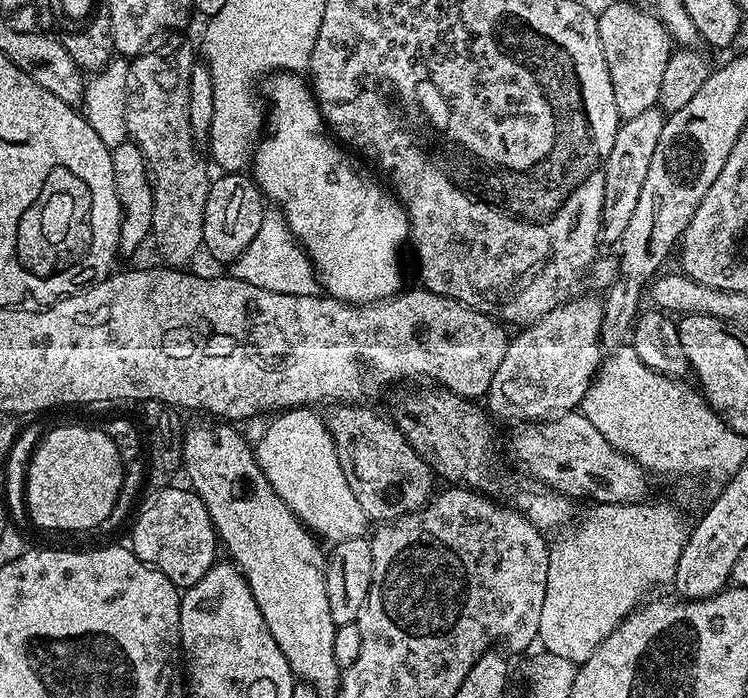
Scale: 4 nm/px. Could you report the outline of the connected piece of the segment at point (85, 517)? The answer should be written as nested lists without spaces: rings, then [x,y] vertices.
[[[68,424],[40,440],[28,462],[26,507],[31,523],[56,532],[99,529],[114,510],[124,481],[124,465],[118,446],[103,430]]]

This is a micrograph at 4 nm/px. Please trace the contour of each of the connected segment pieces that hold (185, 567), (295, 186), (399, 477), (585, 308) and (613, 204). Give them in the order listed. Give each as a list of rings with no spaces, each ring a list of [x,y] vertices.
[[[162,488],[151,493],[152,497],[144,504],[144,509],[140,513],[135,513],[132,524],[132,541],[130,547],[132,553],[138,559],[152,567],[157,568],[174,586],[181,590],[193,588],[204,575],[211,570],[213,564],[217,563],[216,544],[218,548],[218,533],[216,527],[212,525],[210,514],[202,502],[202,498],[191,490],[174,490],[172,488]]]
[[[279,70],[267,77],[268,85],[262,88],[266,97],[266,127],[250,161],[251,175],[265,197],[271,203],[273,200],[276,203],[273,205],[284,213],[284,221],[296,235],[300,247],[308,253],[327,295],[335,300],[345,300],[347,304],[373,304],[388,300],[402,288],[400,247],[410,236],[408,215],[395,195],[385,185],[384,189],[351,151],[345,150],[329,135],[320,114],[320,105],[316,103],[305,77],[303,80],[300,76],[303,75]]]
[[[336,404],[324,416],[324,425],[334,438],[338,450],[338,462],[342,462],[342,474],[358,498],[358,506],[366,510],[369,521],[391,522],[410,512],[419,512],[433,495],[432,468],[406,442],[395,423],[379,416],[372,408],[359,404]]]
[[[572,298],[566,304],[559,304],[557,308],[550,310],[550,314],[544,314],[534,323],[521,327],[517,331],[520,333],[509,339],[506,354],[502,354],[502,363],[498,365],[498,370],[494,370],[494,378],[490,378],[490,386],[486,393],[487,411],[497,421],[500,419],[543,422],[557,414],[579,409],[602,360],[600,331],[602,330],[603,303],[599,299],[597,301],[576,299]]]
[[[659,107],[642,110],[635,118],[623,121],[614,138],[614,150],[610,150],[610,158],[606,166],[606,186],[608,194],[602,236],[605,241],[618,242],[622,234],[626,234],[626,226],[630,226],[630,218],[634,215],[634,206],[638,206],[638,194],[642,194],[642,182],[646,182],[646,173],[650,170],[650,158],[654,158],[654,146],[658,146],[658,138],[662,138],[662,126],[666,116]]]

